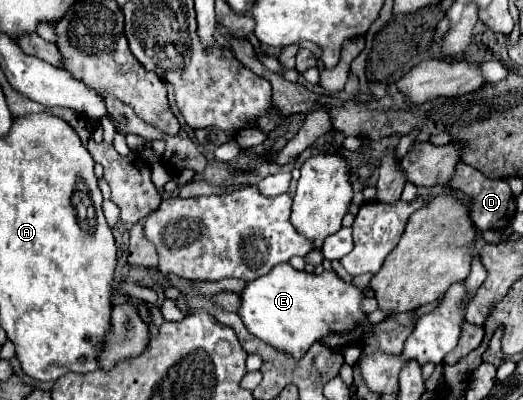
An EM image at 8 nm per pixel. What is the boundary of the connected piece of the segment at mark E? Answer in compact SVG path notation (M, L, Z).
M288 262L276 264L266 276L248 282L238 296L238 316L248 332L296 360L322 336L346 334L366 320L366 314L360 310L364 298L360 288L344 282L336 272L324 270L322 274L308 274L304 270L294 270Z

